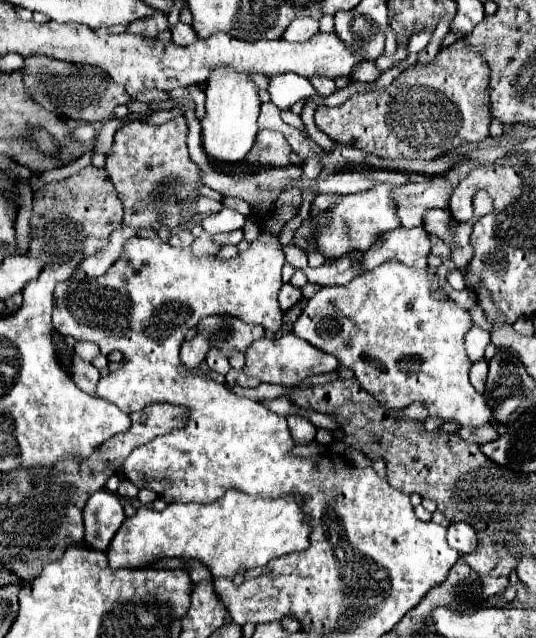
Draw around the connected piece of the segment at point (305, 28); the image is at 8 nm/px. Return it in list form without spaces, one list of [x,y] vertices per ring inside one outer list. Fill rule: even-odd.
[[[298,18],[298,20],[292,20],[292,24],[286,28],[286,32],[282,34],[282,40],[306,42],[314,34],[318,34],[318,20],[314,20],[314,18]]]

